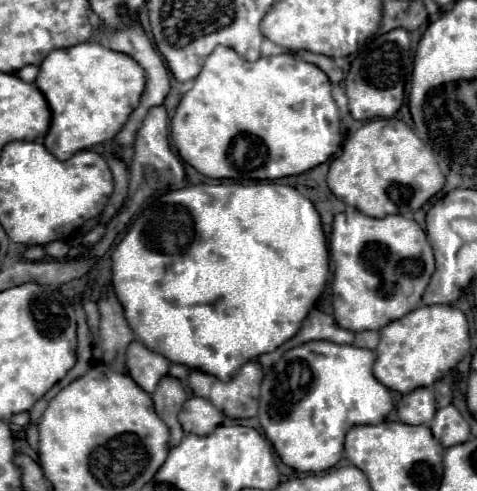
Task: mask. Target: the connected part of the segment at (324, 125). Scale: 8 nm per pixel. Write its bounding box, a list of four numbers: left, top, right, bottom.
[171,46,341,180]

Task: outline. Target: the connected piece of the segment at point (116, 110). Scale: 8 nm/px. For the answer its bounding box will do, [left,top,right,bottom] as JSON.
[35,42,145,160]

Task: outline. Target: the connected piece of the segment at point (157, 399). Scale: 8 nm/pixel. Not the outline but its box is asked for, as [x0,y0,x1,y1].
[151,376,187,446]

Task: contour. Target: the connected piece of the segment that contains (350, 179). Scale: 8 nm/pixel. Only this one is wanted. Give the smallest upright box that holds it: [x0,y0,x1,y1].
[327,118,445,218]

